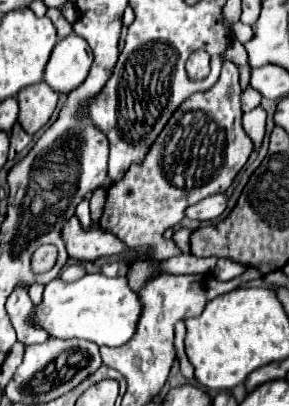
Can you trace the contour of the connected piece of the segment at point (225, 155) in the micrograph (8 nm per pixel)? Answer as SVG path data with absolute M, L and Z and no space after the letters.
M224 64L218 82L210 90L184 100L150 148L144 164L132 166L120 182L108 188L100 228L118 236L128 248L152 246L150 260L166 260L182 254L174 240L164 238L168 212L184 212L190 204L224 192L252 152L252 140L242 128L240 94L238 68Z

